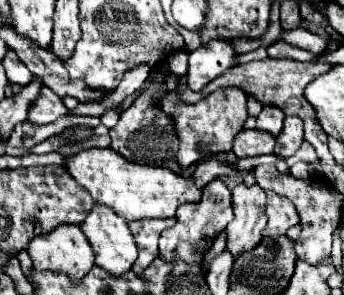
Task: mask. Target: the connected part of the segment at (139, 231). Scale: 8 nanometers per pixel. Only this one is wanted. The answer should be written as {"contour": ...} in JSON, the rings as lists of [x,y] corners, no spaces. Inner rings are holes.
{"contour":[[[145,219],[145,221],[139,221],[139,223],[129,223],[129,229],[137,241],[137,249],[139,249],[139,257],[133,265],[133,271],[139,275],[143,273],[151,263],[153,259],[159,255],[159,247],[157,247],[157,241],[159,241],[159,235],[163,229],[171,227],[175,219]]]}

